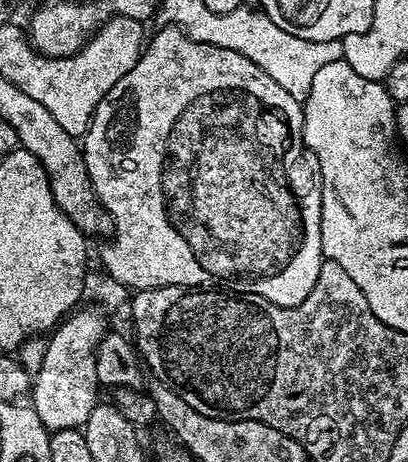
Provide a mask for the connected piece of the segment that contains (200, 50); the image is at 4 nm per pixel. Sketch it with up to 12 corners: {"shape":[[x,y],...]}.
{"shape":[[158,27],[87,174],[122,289],[294,308],[323,263],[302,101]]}

